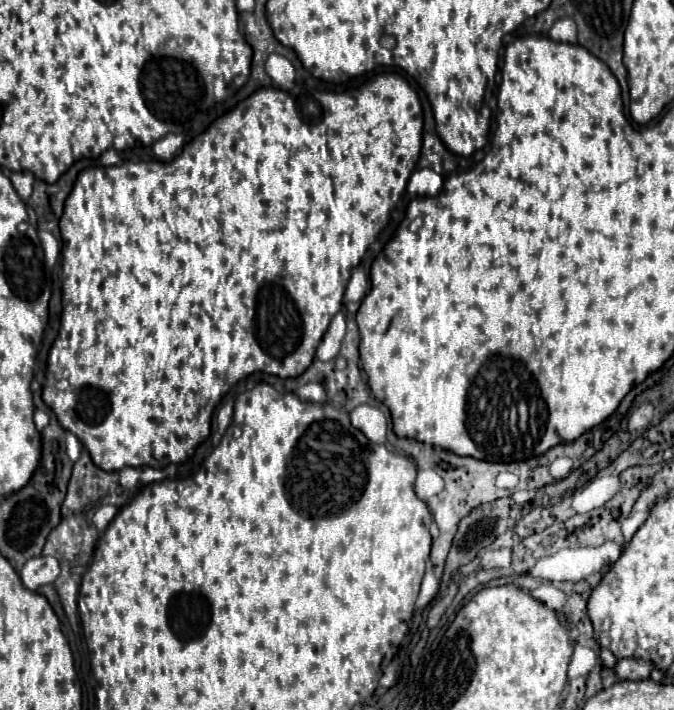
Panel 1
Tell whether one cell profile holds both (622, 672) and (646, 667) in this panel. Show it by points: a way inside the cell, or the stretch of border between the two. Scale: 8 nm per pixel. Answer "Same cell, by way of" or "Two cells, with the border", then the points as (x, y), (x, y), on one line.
Same cell, by way of (626, 667)

